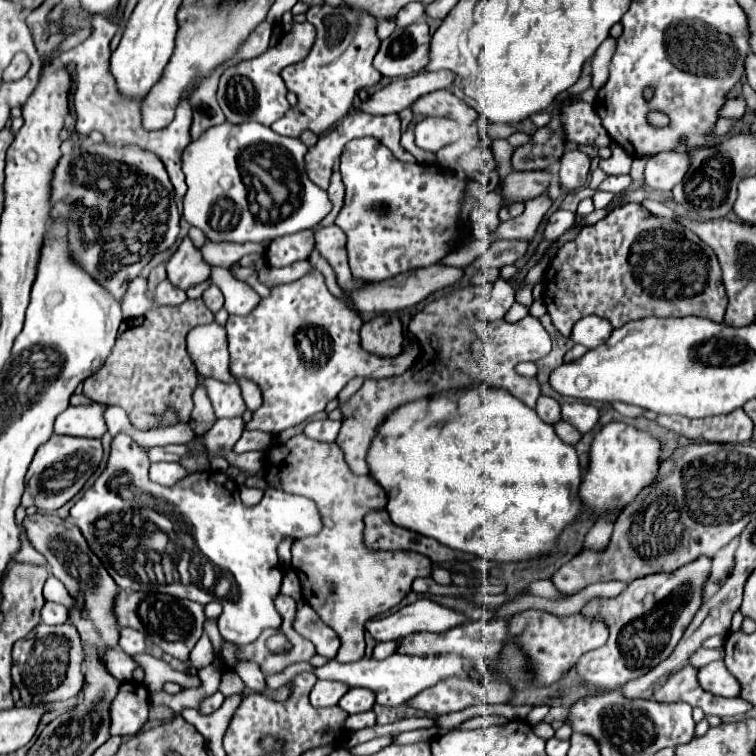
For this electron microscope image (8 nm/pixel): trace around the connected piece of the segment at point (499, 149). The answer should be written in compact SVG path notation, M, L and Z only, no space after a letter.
M505 139L493 141L493 155L495 155L495 163L497 163L497 173L499 173L501 177L507 177L507 175L513 171L511 157L513 157L515 149L517 149L517 147L509 145Z

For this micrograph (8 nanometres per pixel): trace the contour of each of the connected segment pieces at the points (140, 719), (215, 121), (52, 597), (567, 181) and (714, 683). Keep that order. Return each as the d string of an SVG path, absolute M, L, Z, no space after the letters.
M127 681L111 705L111 735L133 737L149 719L149 691L139 681Z
M231 63L221 65L221 69L215 69L215 73L211 73L211 77L207 77L193 93L191 93L191 109L193 109L193 123L191 123L191 137L199 139L209 127L219 125L225 121L223 111L219 109L217 101L215 101L215 91L217 91L217 81L219 75L223 73L225 67L229 67Z
M53 575L47 579L47 583L45 583L45 599L47 601L55 601L55 603L61 603L61 605L65 605L65 607L73 607L73 599L71 599L71 595L67 593L67 589L65 589L65 585L61 585Z
M577 149L567 151L561 157L561 169L559 169L561 189L565 193L571 193L577 187L583 187L587 181L587 175L589 175L589 165L591 165L591 159L585 153L581 153Z
M723 660L713 661L705 667L699 667L697 681L705 691L709 691L713 695L721 695L721 697L737 697L739 695L739 683L727 671Z

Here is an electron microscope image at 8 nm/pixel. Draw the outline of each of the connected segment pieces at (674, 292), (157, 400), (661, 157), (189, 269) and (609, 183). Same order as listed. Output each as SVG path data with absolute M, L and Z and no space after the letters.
M625 203L615 207L605 219L595 225L583 227L583 231L569 243L565 243L545 275L543 303L553 319L553 325L565 337L571 335L573 325L587 315L597 315L609 319L611 325L623 327L629 321L645 317L707 317L711 321L723 323L727 309L727 295L721 281L721 267L709 245L705 245L695 233L679 223L671 223L663 217L651 215L639 203Z
M201 298L187 299L176 307L161 306L145 317L123 321L105 365L85 379L83 395L95 403L119 405L125 409L129 421L143 431L153 427L159 413L167 407L175 407L181 423L187 423L193 411L193 391L199 385L199 373L187 351L185 337L195 325L211 321L213 313Z
M689 151L685 153L659 153L645 165L645 185L653 191L671 191L683 181L691 165Z
M185 237L179 245L179 249L173 253L173 257L167 263L167 279L187 291L203 281L209 279L209 265L203 265L201 257L199 257L199 249L193 247L193 243Z
M613 175L613 177L607 177L607 179L599 185L599 189L611 191L611 193L623 193L631 183L633 183L631 175Z

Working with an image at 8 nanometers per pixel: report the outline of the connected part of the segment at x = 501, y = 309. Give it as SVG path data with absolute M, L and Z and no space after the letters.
M497 279L489 297L489 303L485 303L481 309L475 311L475 317L481 321L495 321L495 319L503 319L505 313L511 309L511 305L515 303L515 289L511 283Z

